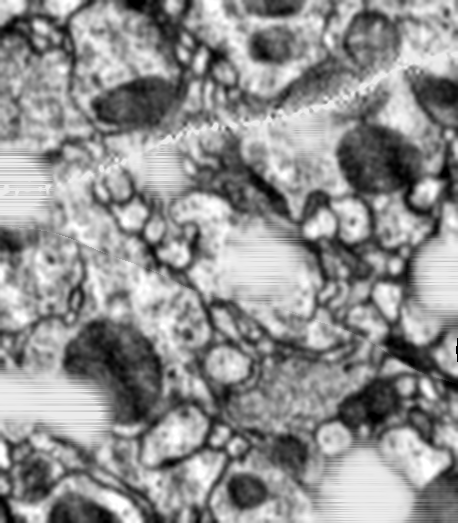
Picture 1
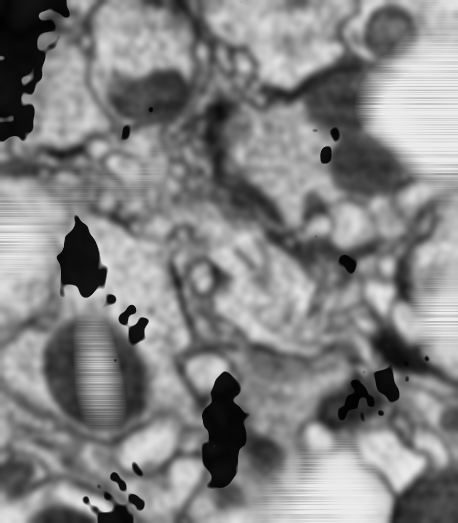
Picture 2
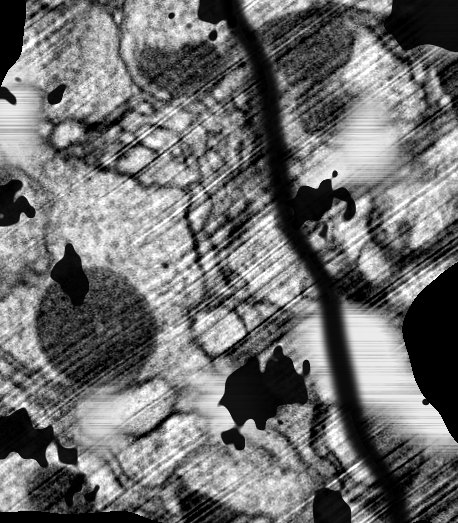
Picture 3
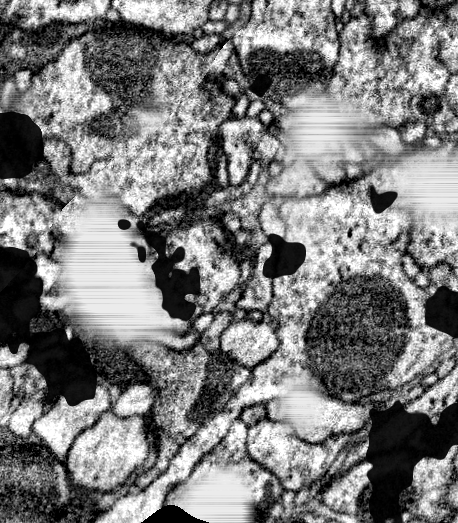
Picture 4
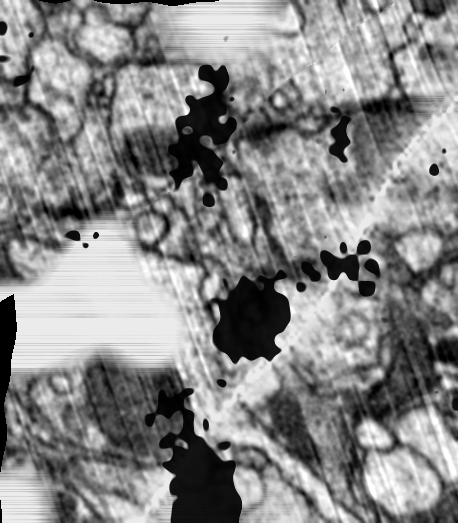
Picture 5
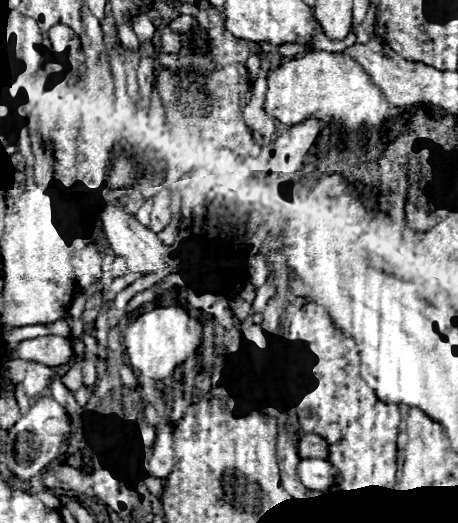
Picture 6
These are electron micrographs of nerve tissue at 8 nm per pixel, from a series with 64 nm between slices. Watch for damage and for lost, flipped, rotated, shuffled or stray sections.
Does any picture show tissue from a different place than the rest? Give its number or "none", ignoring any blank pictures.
6

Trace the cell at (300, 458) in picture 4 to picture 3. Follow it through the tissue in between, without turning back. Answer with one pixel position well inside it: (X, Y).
(149, 459)

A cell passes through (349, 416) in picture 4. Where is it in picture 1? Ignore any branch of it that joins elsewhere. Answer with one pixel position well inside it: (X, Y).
(176, 437)

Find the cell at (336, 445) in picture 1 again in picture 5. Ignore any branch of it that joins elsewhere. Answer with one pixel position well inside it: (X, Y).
(370, 433)

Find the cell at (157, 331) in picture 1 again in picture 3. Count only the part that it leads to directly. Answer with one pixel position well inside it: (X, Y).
(106, 318)

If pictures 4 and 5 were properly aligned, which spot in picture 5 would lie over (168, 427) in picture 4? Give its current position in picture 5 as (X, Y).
(340, 465)

